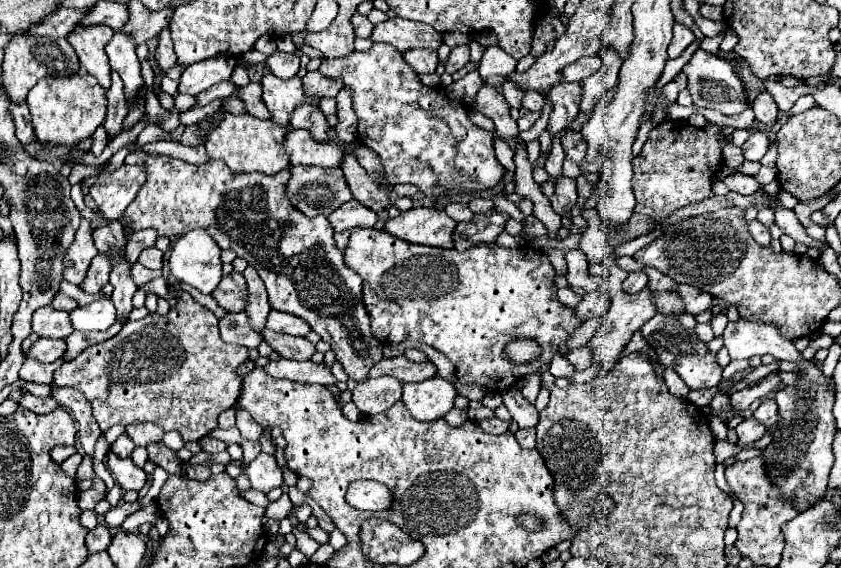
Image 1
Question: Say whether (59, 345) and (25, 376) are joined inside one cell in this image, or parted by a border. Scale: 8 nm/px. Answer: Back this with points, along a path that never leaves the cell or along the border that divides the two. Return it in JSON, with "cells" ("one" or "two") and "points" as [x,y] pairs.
{"cells":"two","points":[[26,358],[36,358],[36,360],[39,360],[43,363],[55,362],[56,360],[63,358]]}

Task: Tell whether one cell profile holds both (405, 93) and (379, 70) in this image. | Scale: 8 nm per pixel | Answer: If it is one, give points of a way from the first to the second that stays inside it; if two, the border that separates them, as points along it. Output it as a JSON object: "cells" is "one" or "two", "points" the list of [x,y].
{"cells":"one","points":[[398,94]]}

